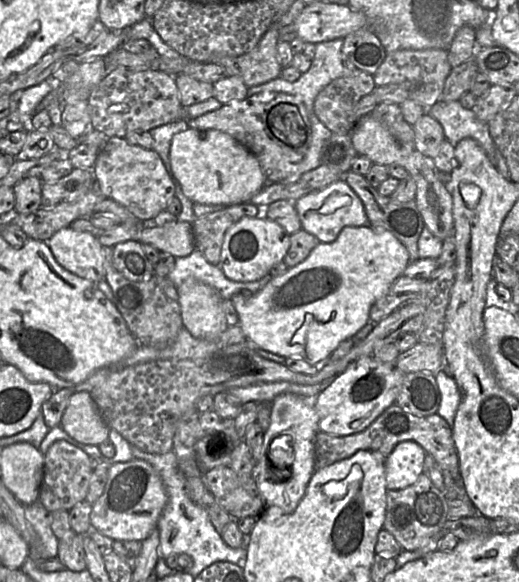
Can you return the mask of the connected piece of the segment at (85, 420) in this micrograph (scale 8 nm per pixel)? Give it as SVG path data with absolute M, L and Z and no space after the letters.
M88 392L73 394L65 408L60 426L73 439L99 445L108 439L109 427Z

